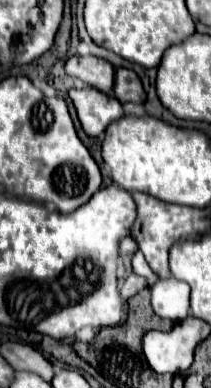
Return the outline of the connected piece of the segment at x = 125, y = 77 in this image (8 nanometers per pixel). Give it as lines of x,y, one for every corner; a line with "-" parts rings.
117,69
113,93
121,103
145,103
147,99
141,79
131,69

